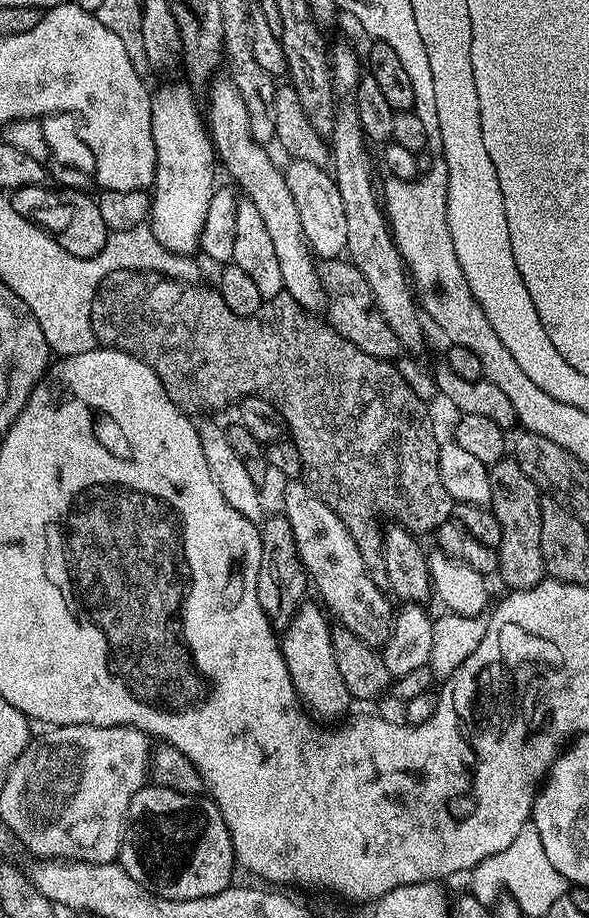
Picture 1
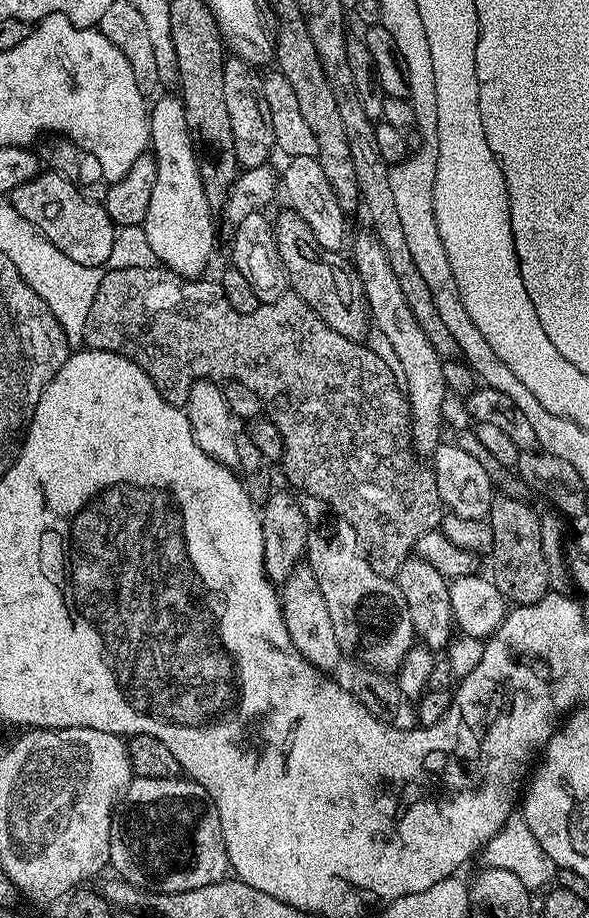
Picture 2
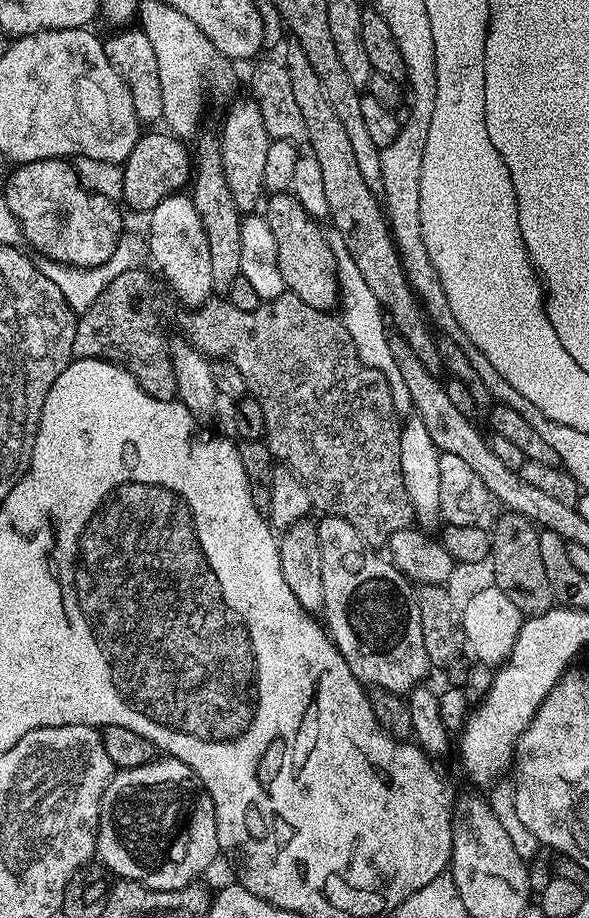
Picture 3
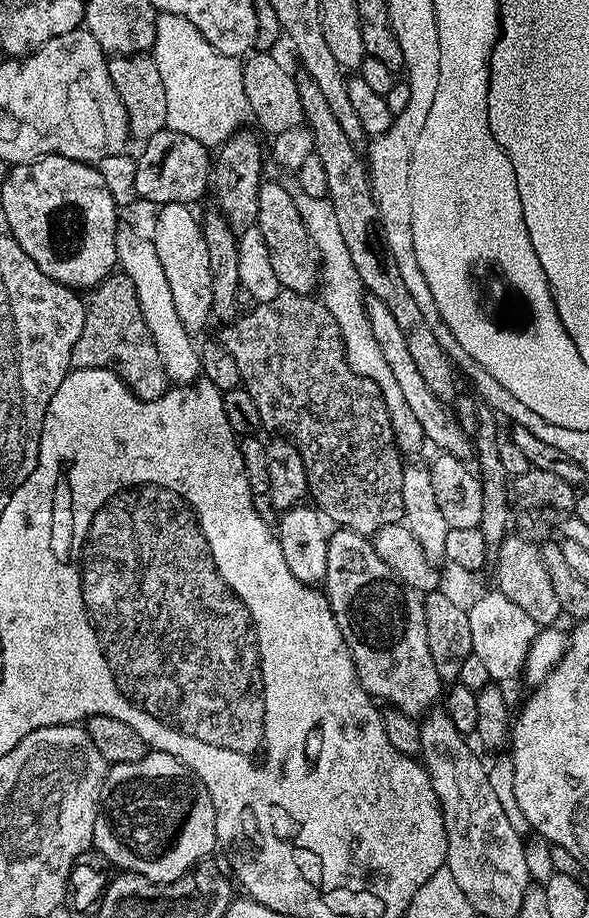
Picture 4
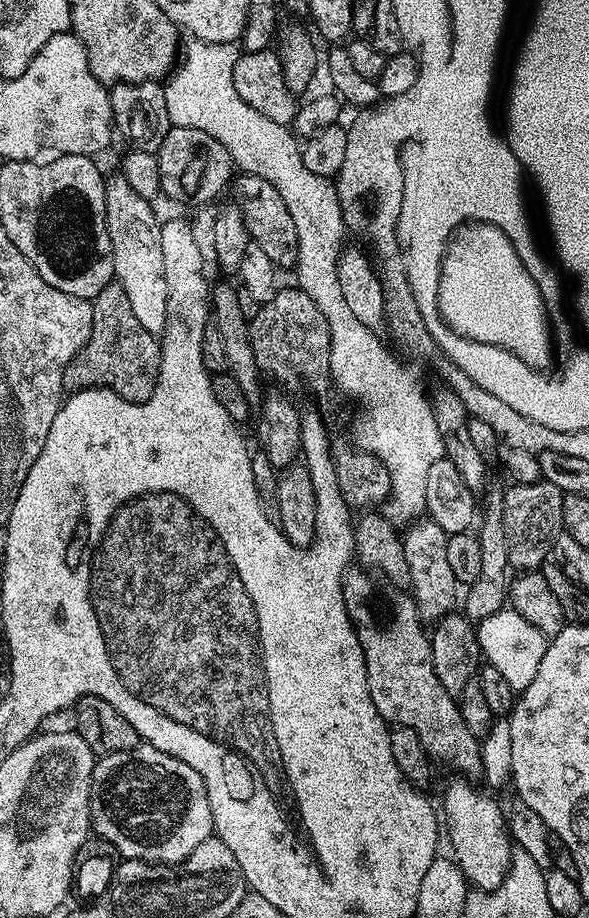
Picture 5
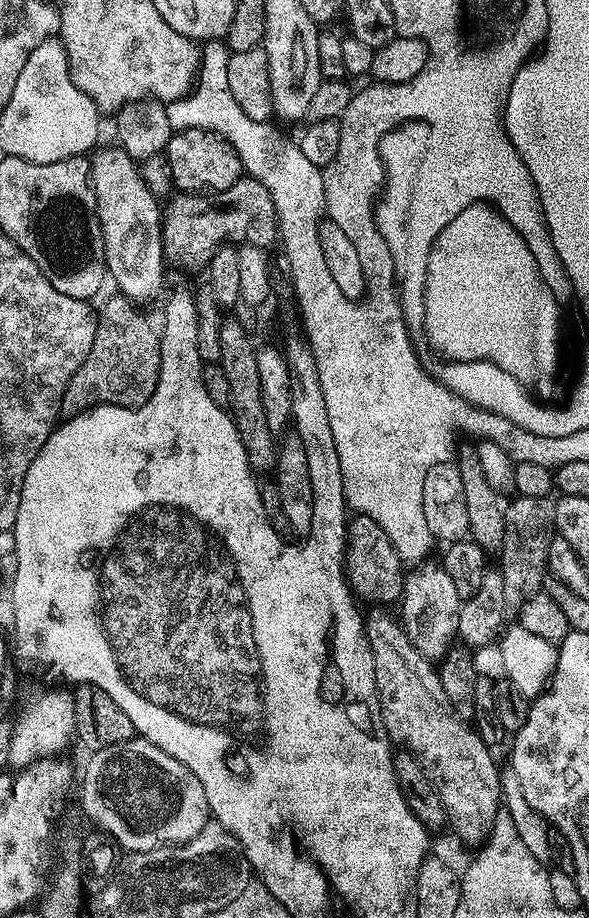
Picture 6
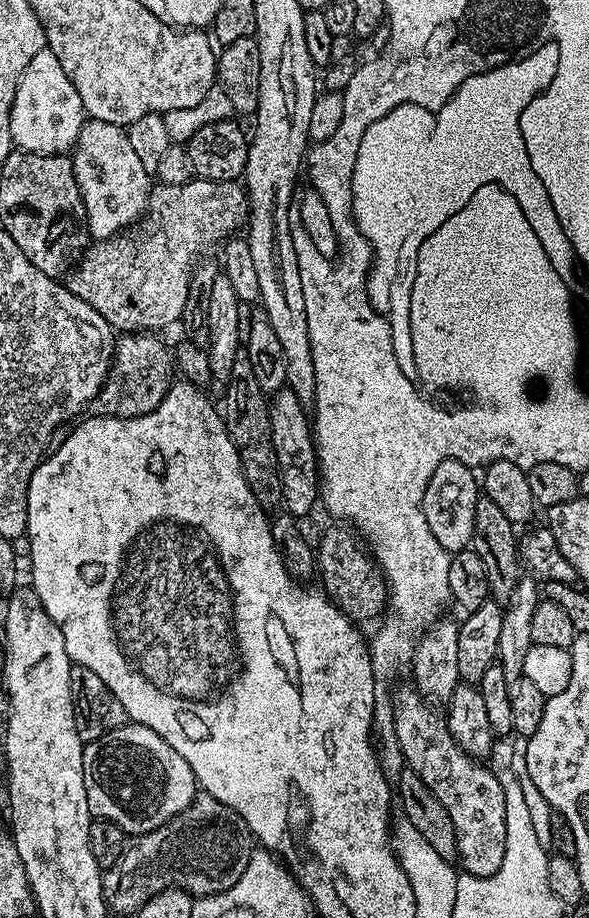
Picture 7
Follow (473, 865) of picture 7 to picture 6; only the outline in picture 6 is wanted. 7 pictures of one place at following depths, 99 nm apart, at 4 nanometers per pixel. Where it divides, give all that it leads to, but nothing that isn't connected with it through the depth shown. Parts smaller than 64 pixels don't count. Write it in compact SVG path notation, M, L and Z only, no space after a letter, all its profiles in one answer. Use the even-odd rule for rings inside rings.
M380 606L371 609L372 617L366 620L368 641L374 654L374 682L376 693L380 699L382 722L388 731L388 739L393 745L405 752L412 752L414 758L426 770L438 798L442 798L442 806L448 815L450 828L456 831L460 840L468 844L483 845L492 833L494 818L502 811L500 804L500 772L496 769L496 760L492 757L493 749L482 742L479 732L471 723L463 724L455 716L454 706L446 698L446 690L442 690L440 673L433 661L422 655L412 645L410 638L404 633L404 626L399 619L384 616L385 609Z

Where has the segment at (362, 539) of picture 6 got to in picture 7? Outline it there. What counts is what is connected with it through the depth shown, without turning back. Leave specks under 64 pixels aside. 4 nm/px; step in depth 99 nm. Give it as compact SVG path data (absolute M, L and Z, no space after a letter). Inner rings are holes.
M332 522L321 534L320 545L317 543L314 549L315 567L318 569L318 578L320 576L321 582L324 583L323 591L333 604L348 615L349 620L372 620L383 608L385 611L390 600L388 582L371 551L365 547L361 537L351 527L340 522Z

